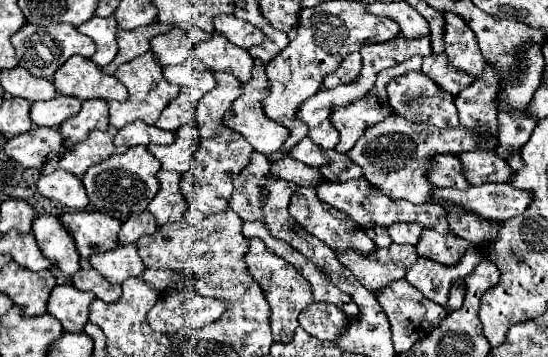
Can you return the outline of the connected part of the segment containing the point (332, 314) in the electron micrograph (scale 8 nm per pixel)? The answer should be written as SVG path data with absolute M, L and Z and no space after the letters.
M314 303L300 317L300 327L320 341L336 341L348 322L348 315L332 303Z

